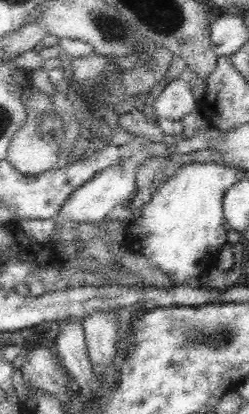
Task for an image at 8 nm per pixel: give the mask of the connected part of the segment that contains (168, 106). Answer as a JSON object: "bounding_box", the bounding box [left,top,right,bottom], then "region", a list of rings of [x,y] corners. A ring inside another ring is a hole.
{"bounding_box":[153,77,199,120],"region":[[[181,77],[168,79],[166,88],[156,98],[153,107],[157,118],[182,120],[195,106],[199,91],[190,87]]]}

